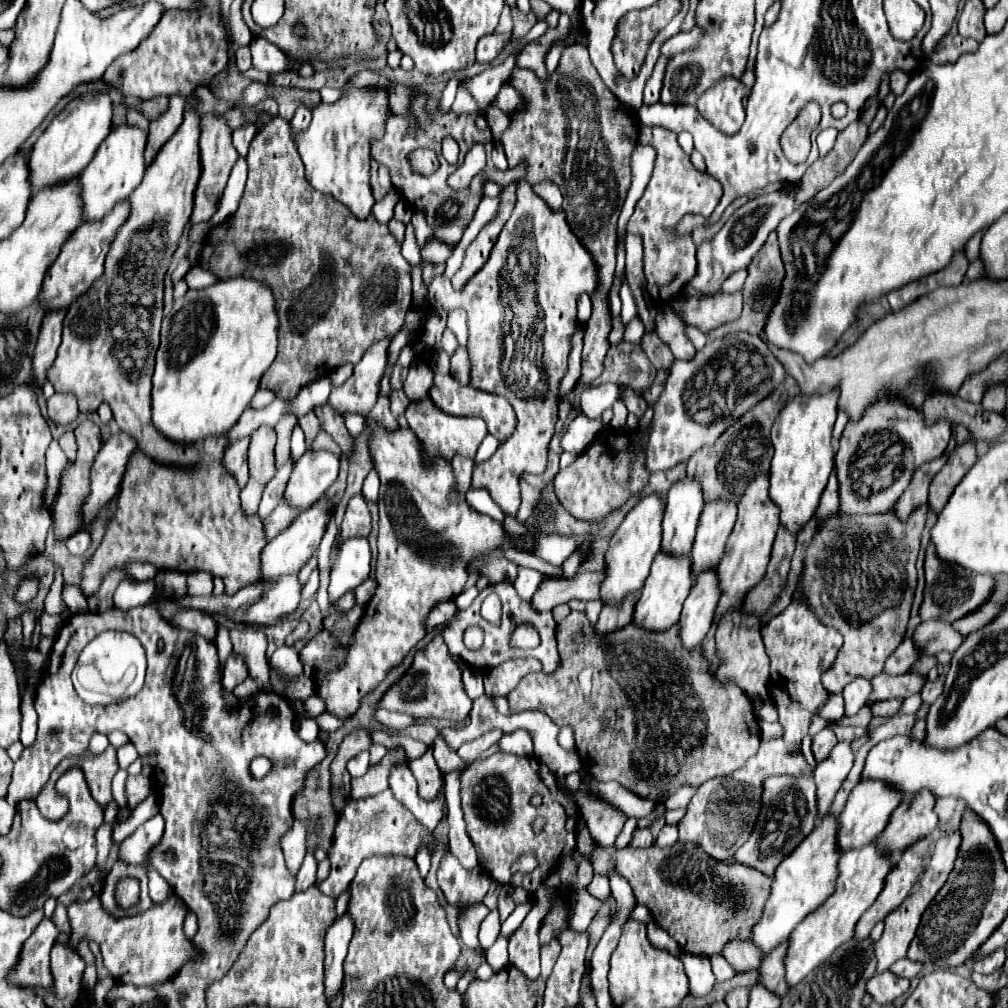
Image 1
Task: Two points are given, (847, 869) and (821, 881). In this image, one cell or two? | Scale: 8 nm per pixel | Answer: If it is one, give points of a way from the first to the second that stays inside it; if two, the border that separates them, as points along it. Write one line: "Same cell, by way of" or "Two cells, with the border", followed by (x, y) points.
Two cells, with the border (817, 909), (818, 906), (821, 906), (826, 901), (826, 898), (829, 898), (834, 893), (835, 881), (838, 877), (837, 865), (843, 853)

